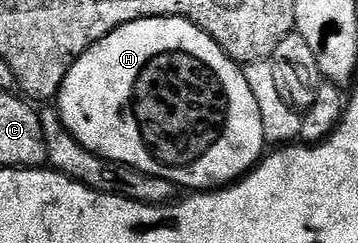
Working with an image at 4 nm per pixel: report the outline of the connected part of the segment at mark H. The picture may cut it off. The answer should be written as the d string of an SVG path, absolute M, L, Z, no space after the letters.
M143 18L126 24L110 32L102 40L98 40L98 44L91 46L70 68L58 95L58 109L64 126L90 152L101 154L112 162L121 162L124 166L131 166L133 170L141 170L144 174L162 176L178 188L189 186L187 189L192 192L207 192L240 181L245 174L255 170L256 163L266 154L262 115L258 113L258 103L254 101L254 96L250 93L250 84L246 84L243 69L209 34L202 32L202 28L198 28L185 18Z

